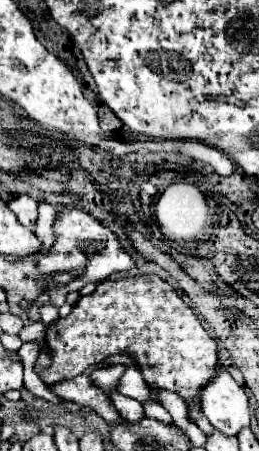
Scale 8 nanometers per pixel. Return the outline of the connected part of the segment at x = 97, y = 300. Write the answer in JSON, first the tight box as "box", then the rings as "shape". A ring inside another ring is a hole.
{"box":[41,275,221,409],"shape":[[[135,275],[135,277],[101,281],[91,295],[81,297],[73,305],[67,317],[59,317],[55,323],[47,325],[45,345],[51,355],[51,365],[41,373],[41,379],[47,387],[81,375],[91,363],[99,363],[111,355],[125,353],[137,357],[137,367],[141,369],[141,375],[149,387],[149,399],[153,403],[159,403],[155,389],[167,389],[167,391],[175,391],[185,401],[187,409],[191,405],[201,409],[201,391],[207,383],[213,381],[213,375],[217,375],[217,369],[221,367],[217,341],[201,325],[193,309],[179,297],[179,293],[157,275]]]}

